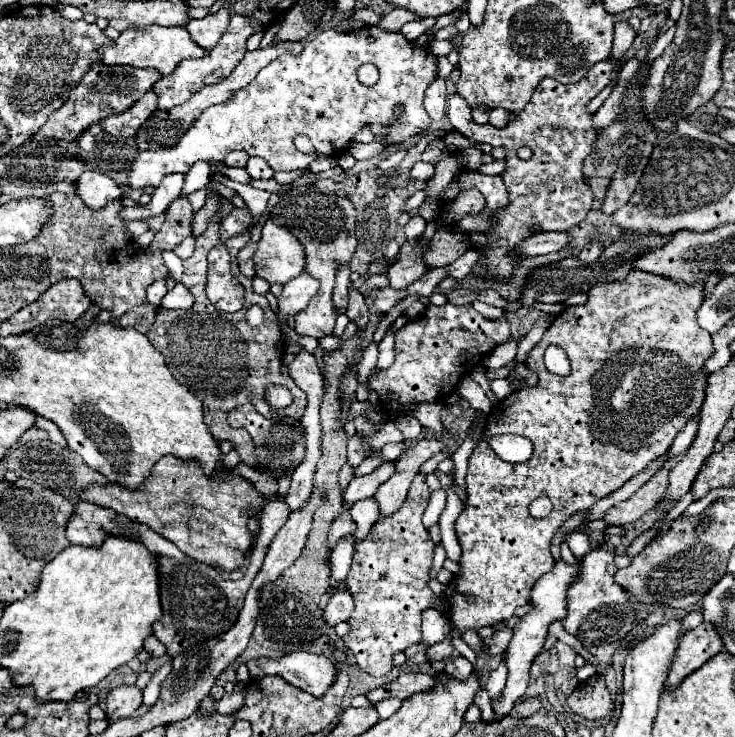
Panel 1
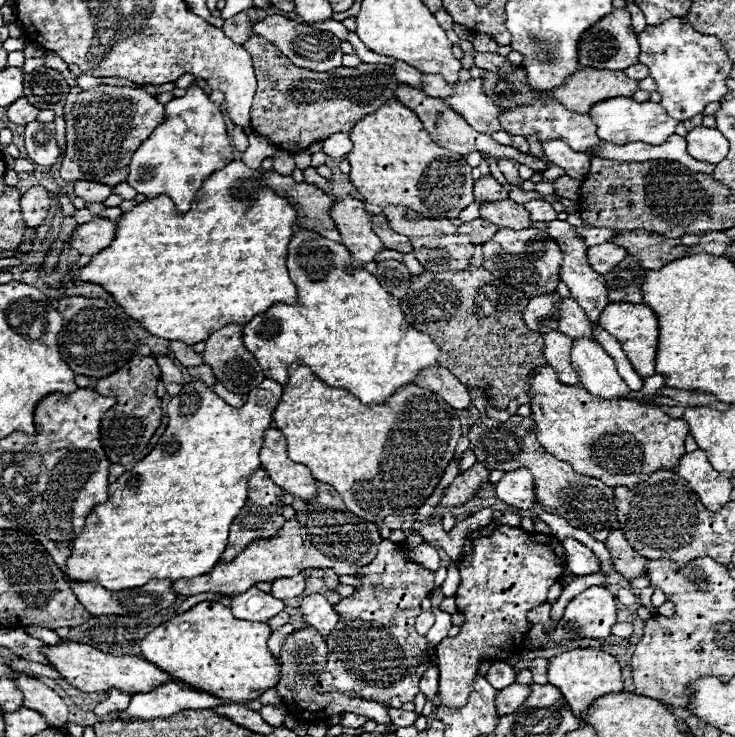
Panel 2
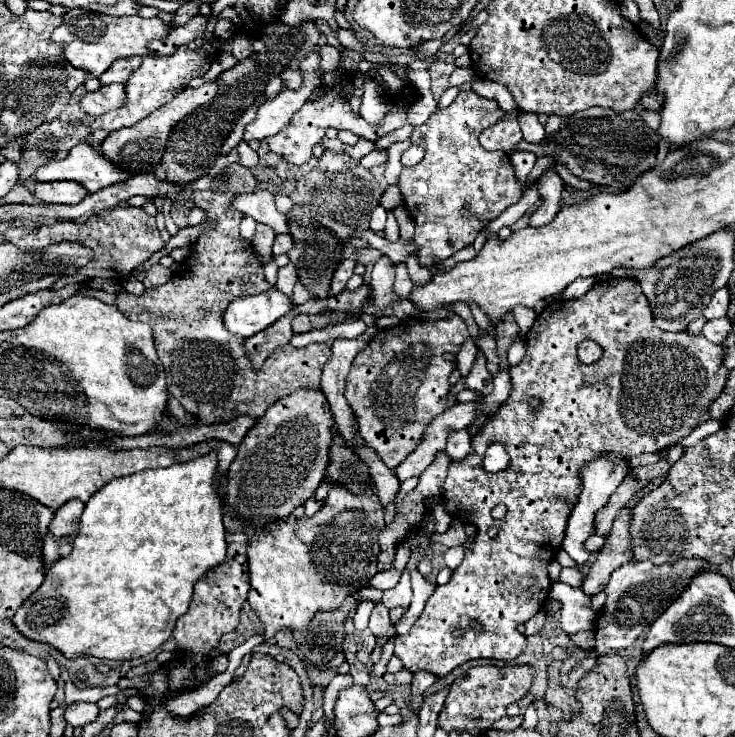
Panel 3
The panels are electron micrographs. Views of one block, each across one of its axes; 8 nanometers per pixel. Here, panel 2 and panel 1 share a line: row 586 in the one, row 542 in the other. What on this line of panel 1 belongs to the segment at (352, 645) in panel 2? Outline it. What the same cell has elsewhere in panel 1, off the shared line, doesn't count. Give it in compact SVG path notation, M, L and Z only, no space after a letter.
M418 474L402 508L390 516L380 516L370 534L354 546L352 566L344 580L354 598L354 612L348 618L350 630L342 640L352 650L356 664L372 676L386 676L394 668L392 656L420 642L420 612L436 600L428 588L434 542L422 524L428 500L426 476Z

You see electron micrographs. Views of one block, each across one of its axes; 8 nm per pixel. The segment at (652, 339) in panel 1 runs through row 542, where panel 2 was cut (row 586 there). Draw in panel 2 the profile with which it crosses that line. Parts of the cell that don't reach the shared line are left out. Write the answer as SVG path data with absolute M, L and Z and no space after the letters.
M498 526L490 536L476 538L472 542L472 552L464 554L458 560L458 570L462 576L462 582L456 592L456 606L460 614L466 616L466 622L458 636L444 638L436 648L436 658L440 662L440 700L448 708L458 708L468 702L468 694L474 682L474 676L478 672L480 660L504 660L512 654L516 654L524 642L524 636L532 628L532 624L526 620L526 612L544 604L548 588L558 580L562 574L562 544L550 536L550 534L530 534L522 528L514 526Z

